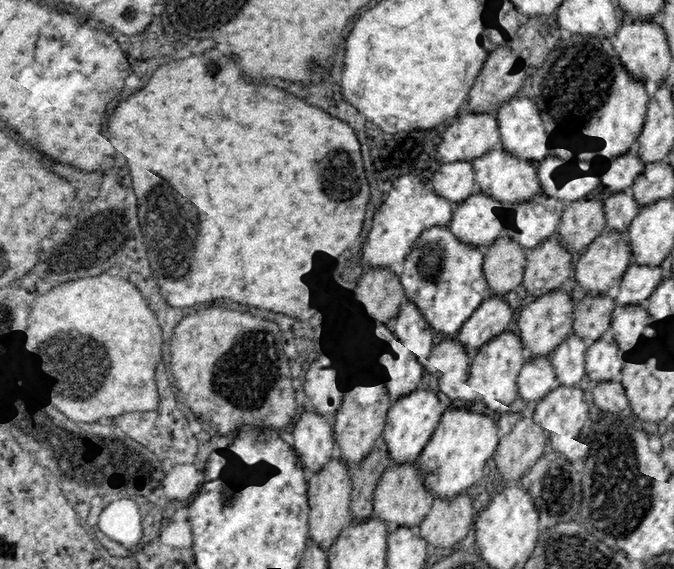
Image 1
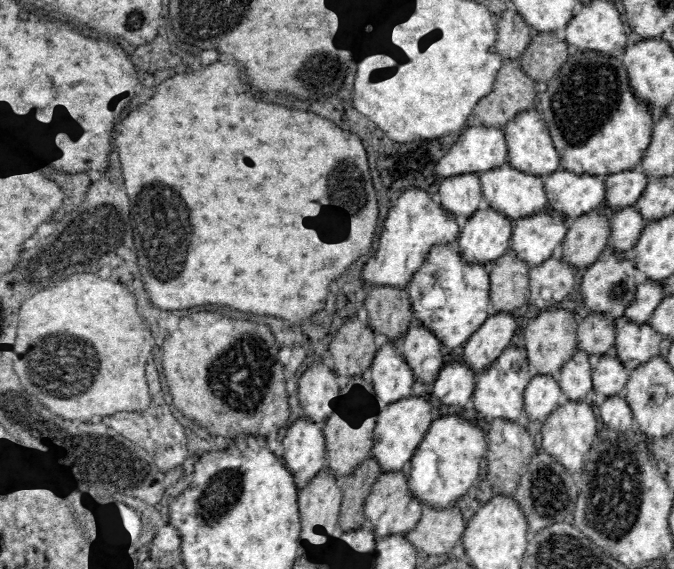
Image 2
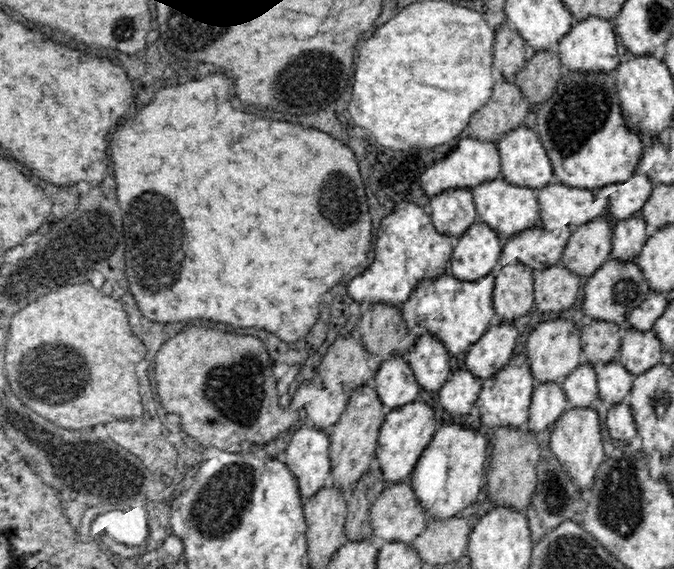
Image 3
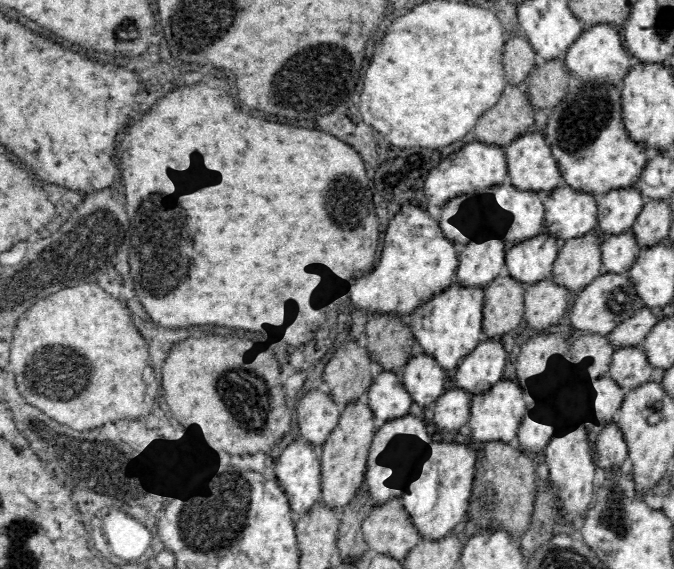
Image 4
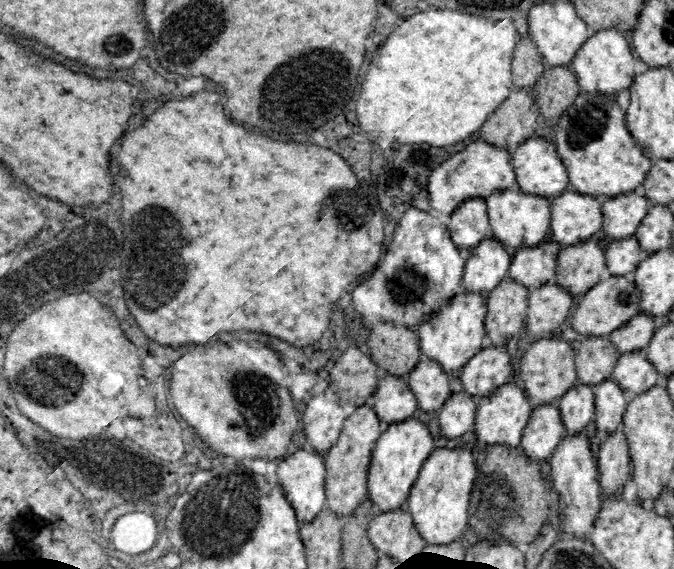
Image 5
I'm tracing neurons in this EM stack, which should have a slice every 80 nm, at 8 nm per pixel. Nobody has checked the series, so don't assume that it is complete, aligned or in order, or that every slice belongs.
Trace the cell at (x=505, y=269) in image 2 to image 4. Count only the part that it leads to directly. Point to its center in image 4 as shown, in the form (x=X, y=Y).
(x=503, y=311)

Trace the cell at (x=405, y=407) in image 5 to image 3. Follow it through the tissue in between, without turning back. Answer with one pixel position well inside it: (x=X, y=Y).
(x=397, y=386)

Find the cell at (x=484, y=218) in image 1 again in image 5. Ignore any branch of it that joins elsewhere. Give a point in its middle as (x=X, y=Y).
(x=486, y=268)

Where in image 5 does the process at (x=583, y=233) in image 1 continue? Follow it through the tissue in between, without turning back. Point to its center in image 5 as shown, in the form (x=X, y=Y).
(x=580, y=267)

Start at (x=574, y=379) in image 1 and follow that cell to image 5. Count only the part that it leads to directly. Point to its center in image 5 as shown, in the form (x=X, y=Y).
(x=577, y=409)

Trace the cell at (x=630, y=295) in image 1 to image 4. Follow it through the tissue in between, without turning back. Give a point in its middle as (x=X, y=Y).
(x=631, y=334)

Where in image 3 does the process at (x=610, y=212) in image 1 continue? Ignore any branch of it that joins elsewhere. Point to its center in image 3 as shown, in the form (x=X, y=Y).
(x=629, y=237)

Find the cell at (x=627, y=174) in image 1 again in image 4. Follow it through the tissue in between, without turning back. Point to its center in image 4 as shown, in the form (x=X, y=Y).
(x=618, y=211)

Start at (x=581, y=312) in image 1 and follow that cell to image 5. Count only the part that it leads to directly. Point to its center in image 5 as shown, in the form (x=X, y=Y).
(x=596, y=358)

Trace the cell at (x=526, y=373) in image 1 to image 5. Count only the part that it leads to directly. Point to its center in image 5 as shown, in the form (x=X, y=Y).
(x=539, y=441)

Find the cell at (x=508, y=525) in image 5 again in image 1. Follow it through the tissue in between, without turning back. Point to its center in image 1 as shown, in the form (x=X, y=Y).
(x=521, y=441)

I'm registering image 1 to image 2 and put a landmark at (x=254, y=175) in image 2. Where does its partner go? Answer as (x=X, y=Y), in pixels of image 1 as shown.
(x=246, y=170)

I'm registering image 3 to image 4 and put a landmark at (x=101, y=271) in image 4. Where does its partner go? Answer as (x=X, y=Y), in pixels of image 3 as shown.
(x=94, y=275)

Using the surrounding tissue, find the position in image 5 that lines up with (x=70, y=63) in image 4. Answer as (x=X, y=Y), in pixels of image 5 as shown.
(x=64, y=69)

